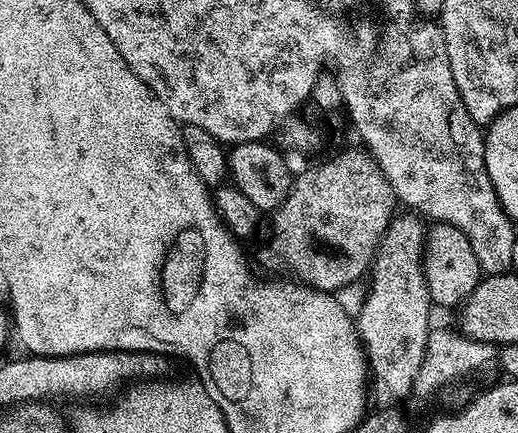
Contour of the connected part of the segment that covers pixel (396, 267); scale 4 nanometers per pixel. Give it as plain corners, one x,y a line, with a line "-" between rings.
406,210
395,215
388,230
382,235
382,241
378,243
378,251
374,254
374,262
368,269
368,281
370,289
366,292
366,301
362,304
358,316
356,312
356,327
358,336
362,339
362,347
366,349
368,361
368,380
372,385
372,396
382,402
398,402
411,395
413,379
420,370
422,358
425,354
426,340
432,329
430,323
430,308
432,301
428,294
426,279
422,273
422,254
426,238
427,225
421,215

